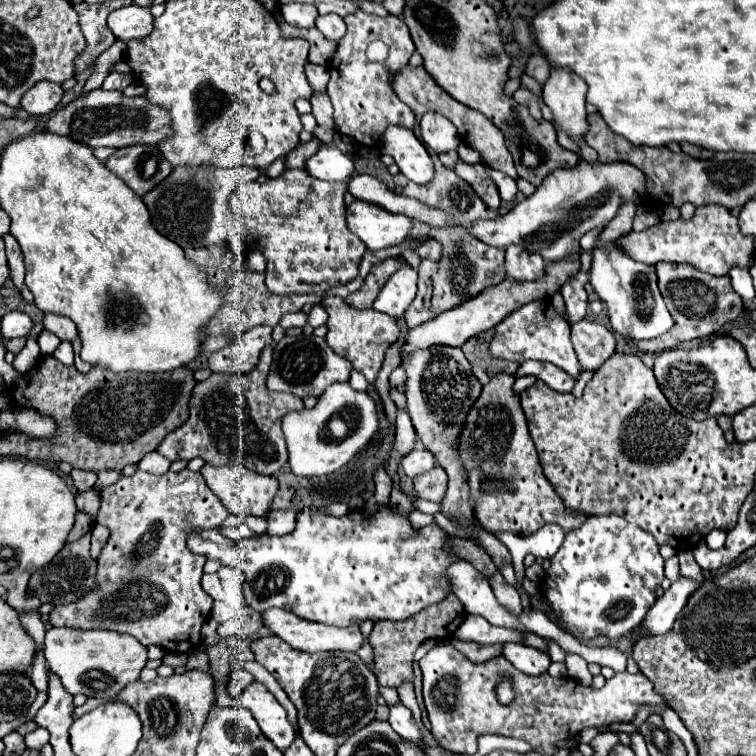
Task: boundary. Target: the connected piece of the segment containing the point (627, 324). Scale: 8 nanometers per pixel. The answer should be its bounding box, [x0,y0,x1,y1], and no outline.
[590,242,674,342]

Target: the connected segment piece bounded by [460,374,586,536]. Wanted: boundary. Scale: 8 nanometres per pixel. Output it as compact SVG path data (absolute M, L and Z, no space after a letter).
M498 374L482 388L460 436L460 458L468 470L468 486L472 484L474 516L488 532L508 530L530 536L544 524L558 524L570 532L578 528L586 516L566 508L550 482L544 480L526 416L520 400L512 392L514 380L510 374Z

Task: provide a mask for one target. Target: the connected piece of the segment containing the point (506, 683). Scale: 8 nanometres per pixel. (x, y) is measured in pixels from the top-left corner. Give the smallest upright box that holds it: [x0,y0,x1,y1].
[496,678,514,704]

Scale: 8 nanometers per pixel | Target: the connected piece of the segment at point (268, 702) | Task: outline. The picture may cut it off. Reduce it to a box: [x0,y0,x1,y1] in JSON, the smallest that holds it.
[242,682,296,752]

